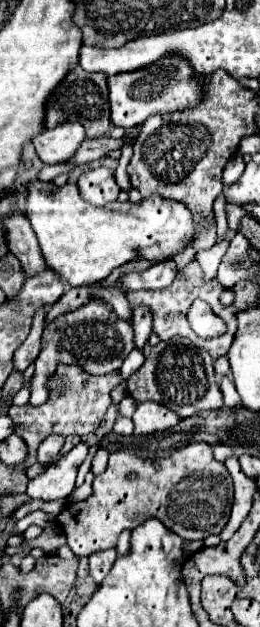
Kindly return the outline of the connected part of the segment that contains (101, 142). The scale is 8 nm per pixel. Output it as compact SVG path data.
M110 136L86 138L86 140L82 140L82 144L78 146L78 152L68 162L74 166L82 166L82 164L88 164L92 160L108 156L110 150L118 150L120 146L122 146L122 140L114 140Z

